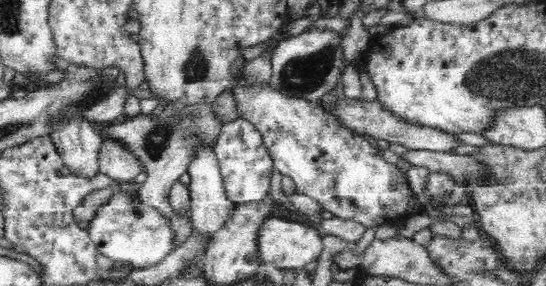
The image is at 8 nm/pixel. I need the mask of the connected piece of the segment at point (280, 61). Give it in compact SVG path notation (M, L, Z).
M309 28L298 37L280 40L271 56L272 76L269 85L287 97L303 98L318 104L326 93L337 87L343 69L346 67L345 56L341 48L344 35L338 32Z

